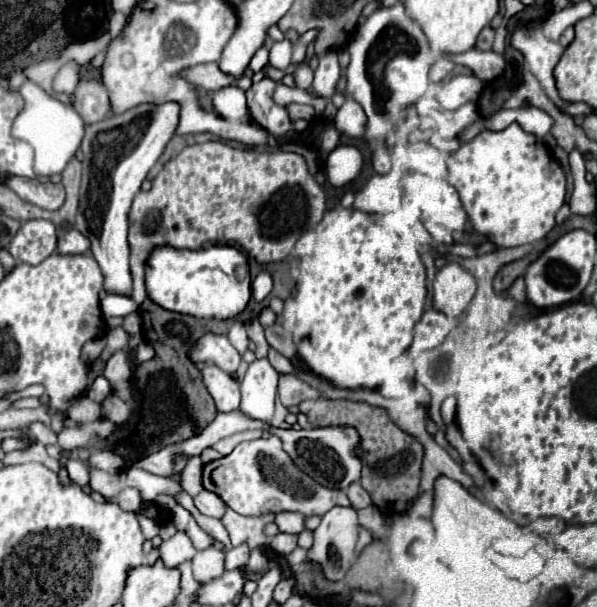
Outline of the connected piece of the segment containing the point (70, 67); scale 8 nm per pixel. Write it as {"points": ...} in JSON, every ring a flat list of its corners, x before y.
{"points":[[66,63,58,73,56,73,56,77,54,77,54,91,56,93,66,93,66,95,70,95,72,91,74,91,74,87,76,87,76,83,80,81,78,79,78,65,76,63]]}

